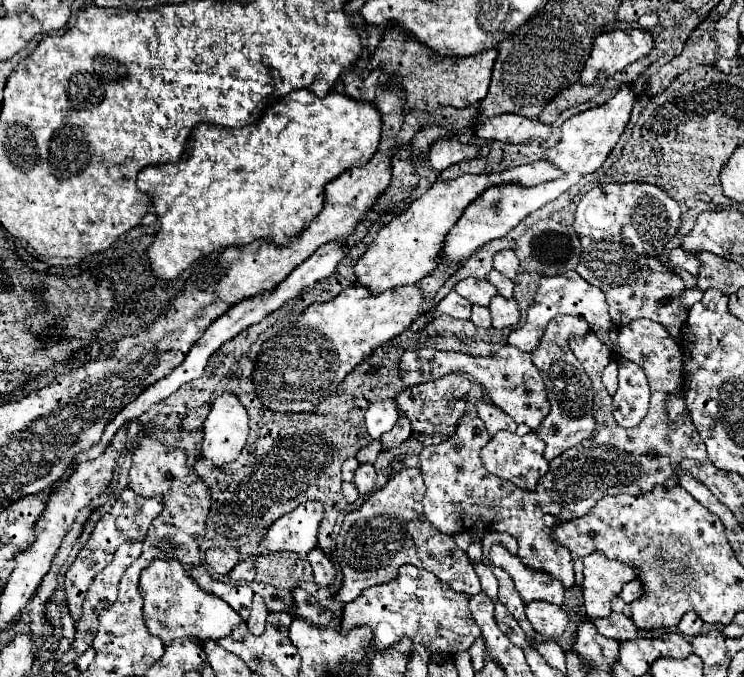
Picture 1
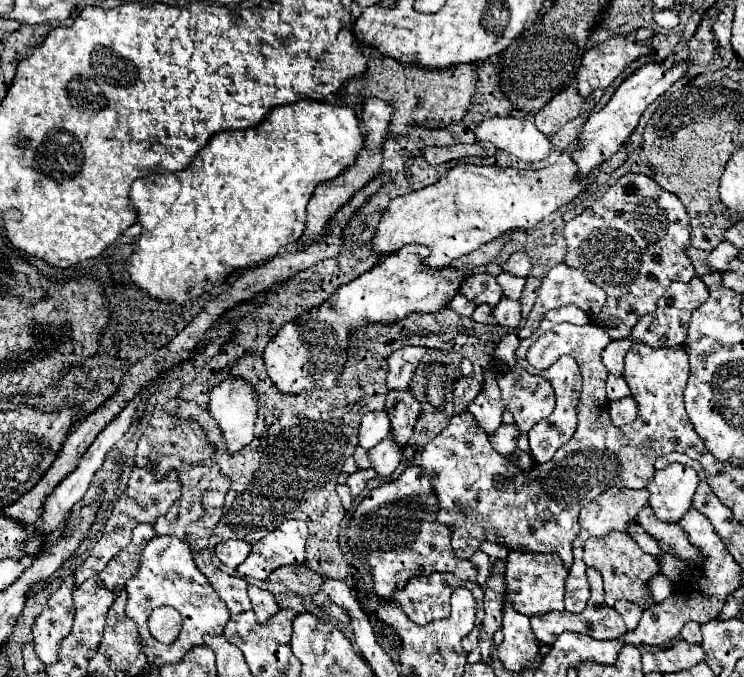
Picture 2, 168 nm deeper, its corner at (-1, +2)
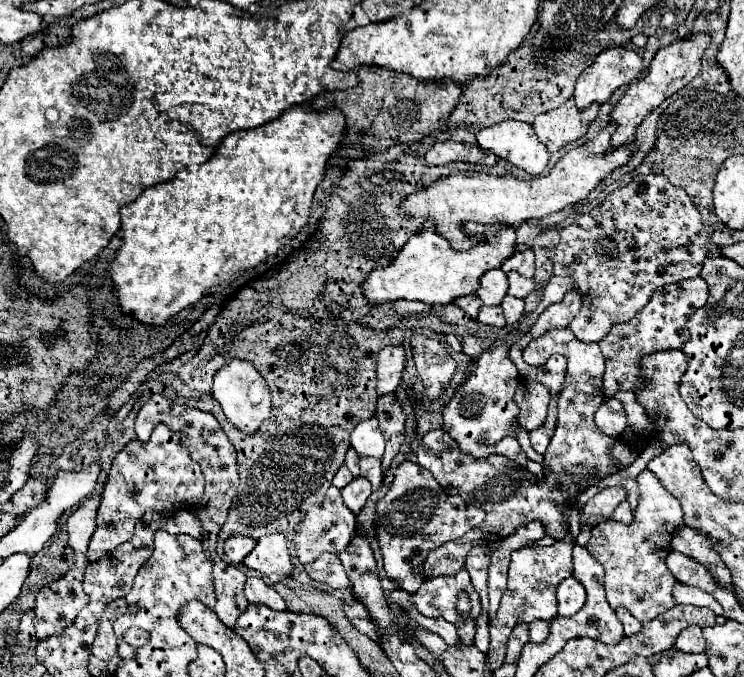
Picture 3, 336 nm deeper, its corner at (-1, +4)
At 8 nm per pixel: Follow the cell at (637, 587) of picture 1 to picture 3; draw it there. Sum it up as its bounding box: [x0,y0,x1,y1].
[674,583,727,619]

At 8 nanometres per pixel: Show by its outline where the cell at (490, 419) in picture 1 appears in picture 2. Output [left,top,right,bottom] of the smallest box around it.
[490,423,520,457]

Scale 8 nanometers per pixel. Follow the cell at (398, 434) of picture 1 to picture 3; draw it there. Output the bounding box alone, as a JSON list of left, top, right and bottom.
[360,459,382,491]

